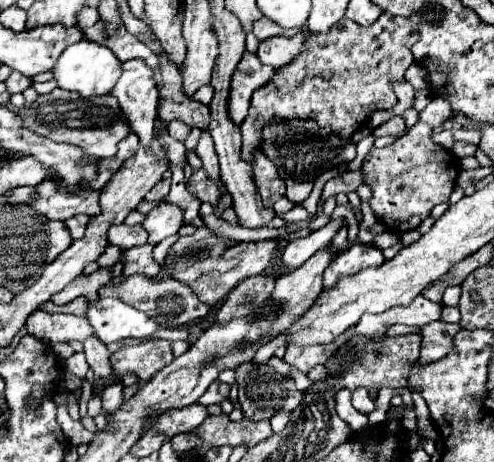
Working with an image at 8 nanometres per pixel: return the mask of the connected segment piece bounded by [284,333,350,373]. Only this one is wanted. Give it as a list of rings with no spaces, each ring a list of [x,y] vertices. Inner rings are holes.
[[[344,333],[340,335],[334,343],[328,343],[328,345],[310,345],[310,347],[300,347],[298,343],[286,343],[286,355],[284,355],[284,361],[298,367],[300,371],[308,371],[312,365],[318,365],[318,363],[324,363],[342,343],[346,343],[350,339],[350,333]]]

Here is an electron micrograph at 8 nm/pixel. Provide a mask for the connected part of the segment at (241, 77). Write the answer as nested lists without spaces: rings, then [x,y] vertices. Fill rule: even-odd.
[[[244,53],[242,61],[238,63],[232,75],[232,85],[230,85],[228,109],[230,109],[230,117],[234,123],[240,125],[244,121],[252,93],[258,87],[264,87],[274,77],[274,71],[276,71],[274,67],[262,65],[256,55]]]

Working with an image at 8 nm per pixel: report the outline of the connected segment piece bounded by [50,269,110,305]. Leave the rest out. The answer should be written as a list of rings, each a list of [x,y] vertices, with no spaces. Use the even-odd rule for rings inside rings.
[[[98,269],[92,275],[80,275],[68,287],[64,287],[60,293],[54,293],[50,297],[50,301],[54,305],[66,305],[76,297],[86,297],[94,305],[98,301],[96,291],[100,287],[104,287],[108,281],[110,281],[110,269]]]

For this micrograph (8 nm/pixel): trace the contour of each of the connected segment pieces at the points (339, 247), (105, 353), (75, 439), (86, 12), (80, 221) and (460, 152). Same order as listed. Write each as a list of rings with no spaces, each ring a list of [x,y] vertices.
[[[344,223],[344,227],[338,231],[338,235],[332,239],[332,249],[336,251],[336,253],[340,253],[340,251],[346,251],[350,247],[350,243],[348,243],[348,239],[346,239],[346,223]]]
[[[90,337],[84,341],[84,353],[88,365],[94,369],[96,379],[106,379],[110,377],[110,351],[98,337]]]
[[[66,407],[58,409],[58,425],[62,427],[64,435],[72,445],[82,445],[82,443],[92,443],[94,441],[94,431],[88,431],[80,421],[72,421],[68,415]]]
[[[84,7],[77,15],[77,25],[81,29],[91,27],[100,20],[100,15],[96,8]]]
[[[76,215],[76,217],[72,217],[72,219],[66,219],[66,221],[64,221],[64,225],[70,229],[72,239],[82,239],[88,219],[90,219],[88,215]]]
[[[455,142],[451,152],[458,158],[473,156],[478,149],[478,146],[466,142]]]

